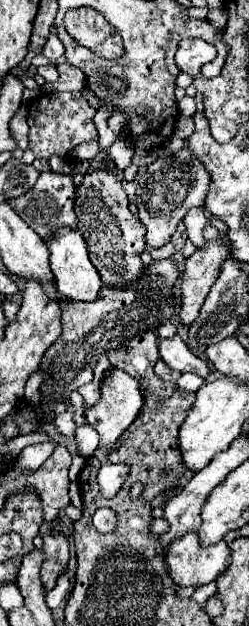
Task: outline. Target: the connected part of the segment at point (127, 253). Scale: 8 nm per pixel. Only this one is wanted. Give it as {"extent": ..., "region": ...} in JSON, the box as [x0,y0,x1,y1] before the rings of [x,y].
{"extent":[75,169,145,287],"region":[[[105,169],[87,173],[83,185],[77,189],[77,195],[75,195],[75,213],[79,219],[77,227],[83,231],[83,239],[89,249],[89,259],[95,265],[97,273],[101,275],[103,285],[131,287],[143,275],[143,269],[145,269],[145,265],[139,257],[145,251],[145,225],[139,219],[135,219],[133,213],[129,211],[129,197],[127,197],[119,177],[113,171],[105,171]]]}

